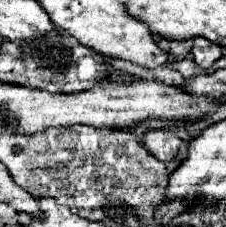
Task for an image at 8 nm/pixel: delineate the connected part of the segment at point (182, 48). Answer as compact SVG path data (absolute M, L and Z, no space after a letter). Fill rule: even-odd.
M187 39L187 41L169 41L169 53L175 57L175 59L185 59L191 55L191 41L193 39Z

